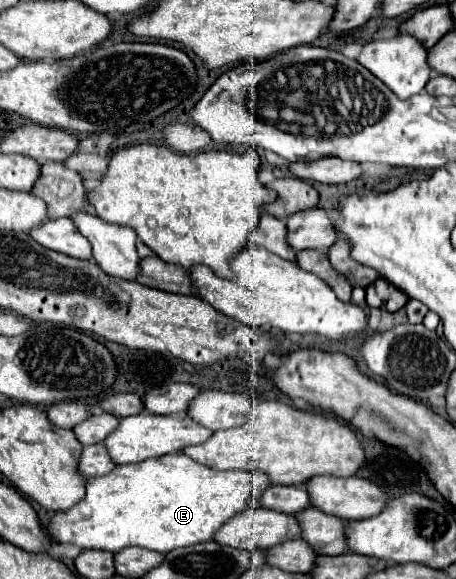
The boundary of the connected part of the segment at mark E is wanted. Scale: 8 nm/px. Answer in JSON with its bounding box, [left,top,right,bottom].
[49,453,271,553]

